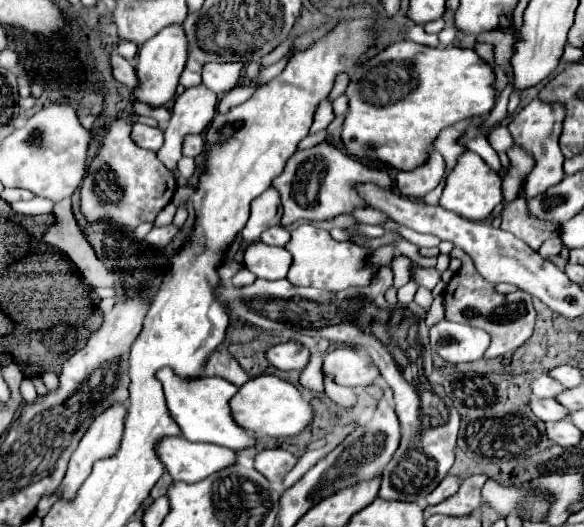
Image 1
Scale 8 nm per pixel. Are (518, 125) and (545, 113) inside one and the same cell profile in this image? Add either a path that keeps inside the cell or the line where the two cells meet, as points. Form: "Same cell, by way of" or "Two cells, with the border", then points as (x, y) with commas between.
Same cell, by way of (520, 118)

